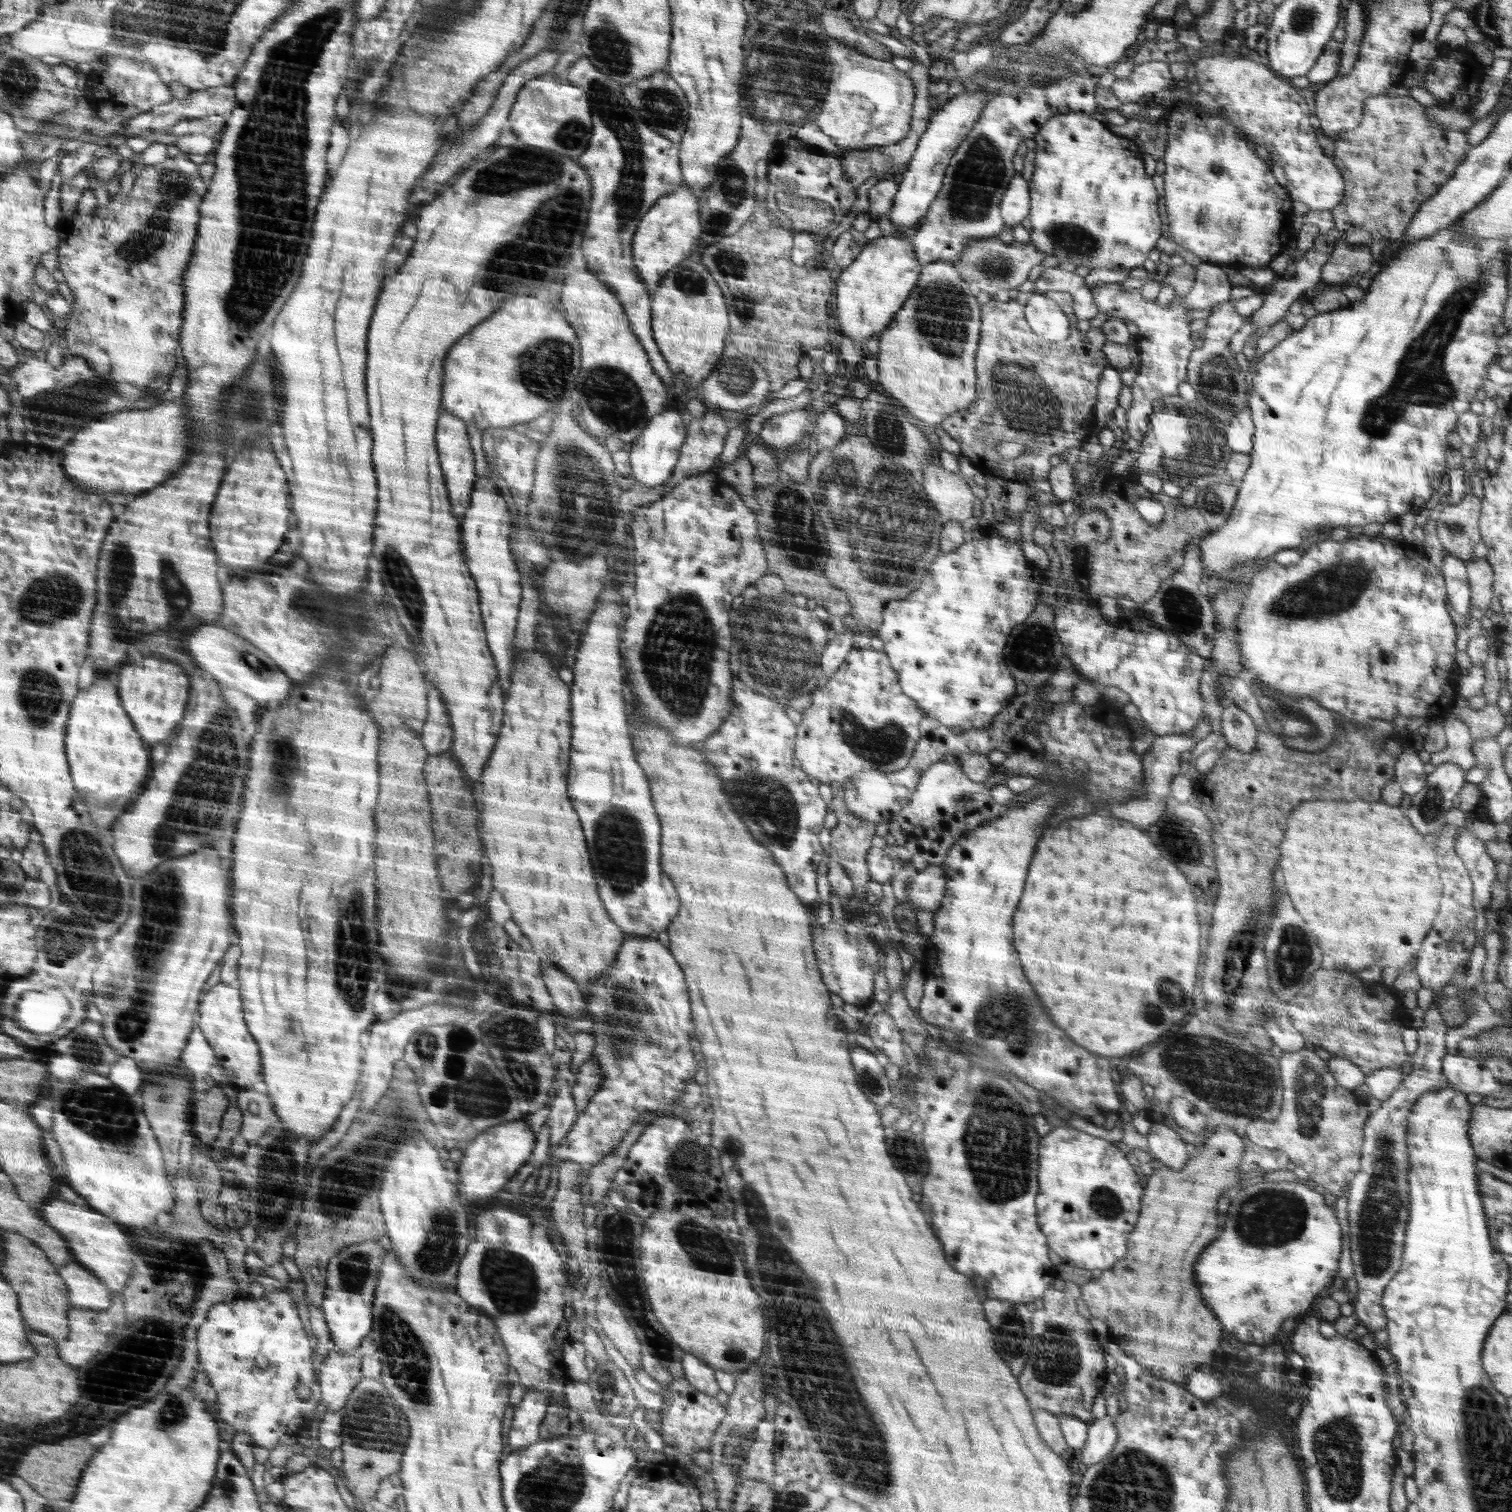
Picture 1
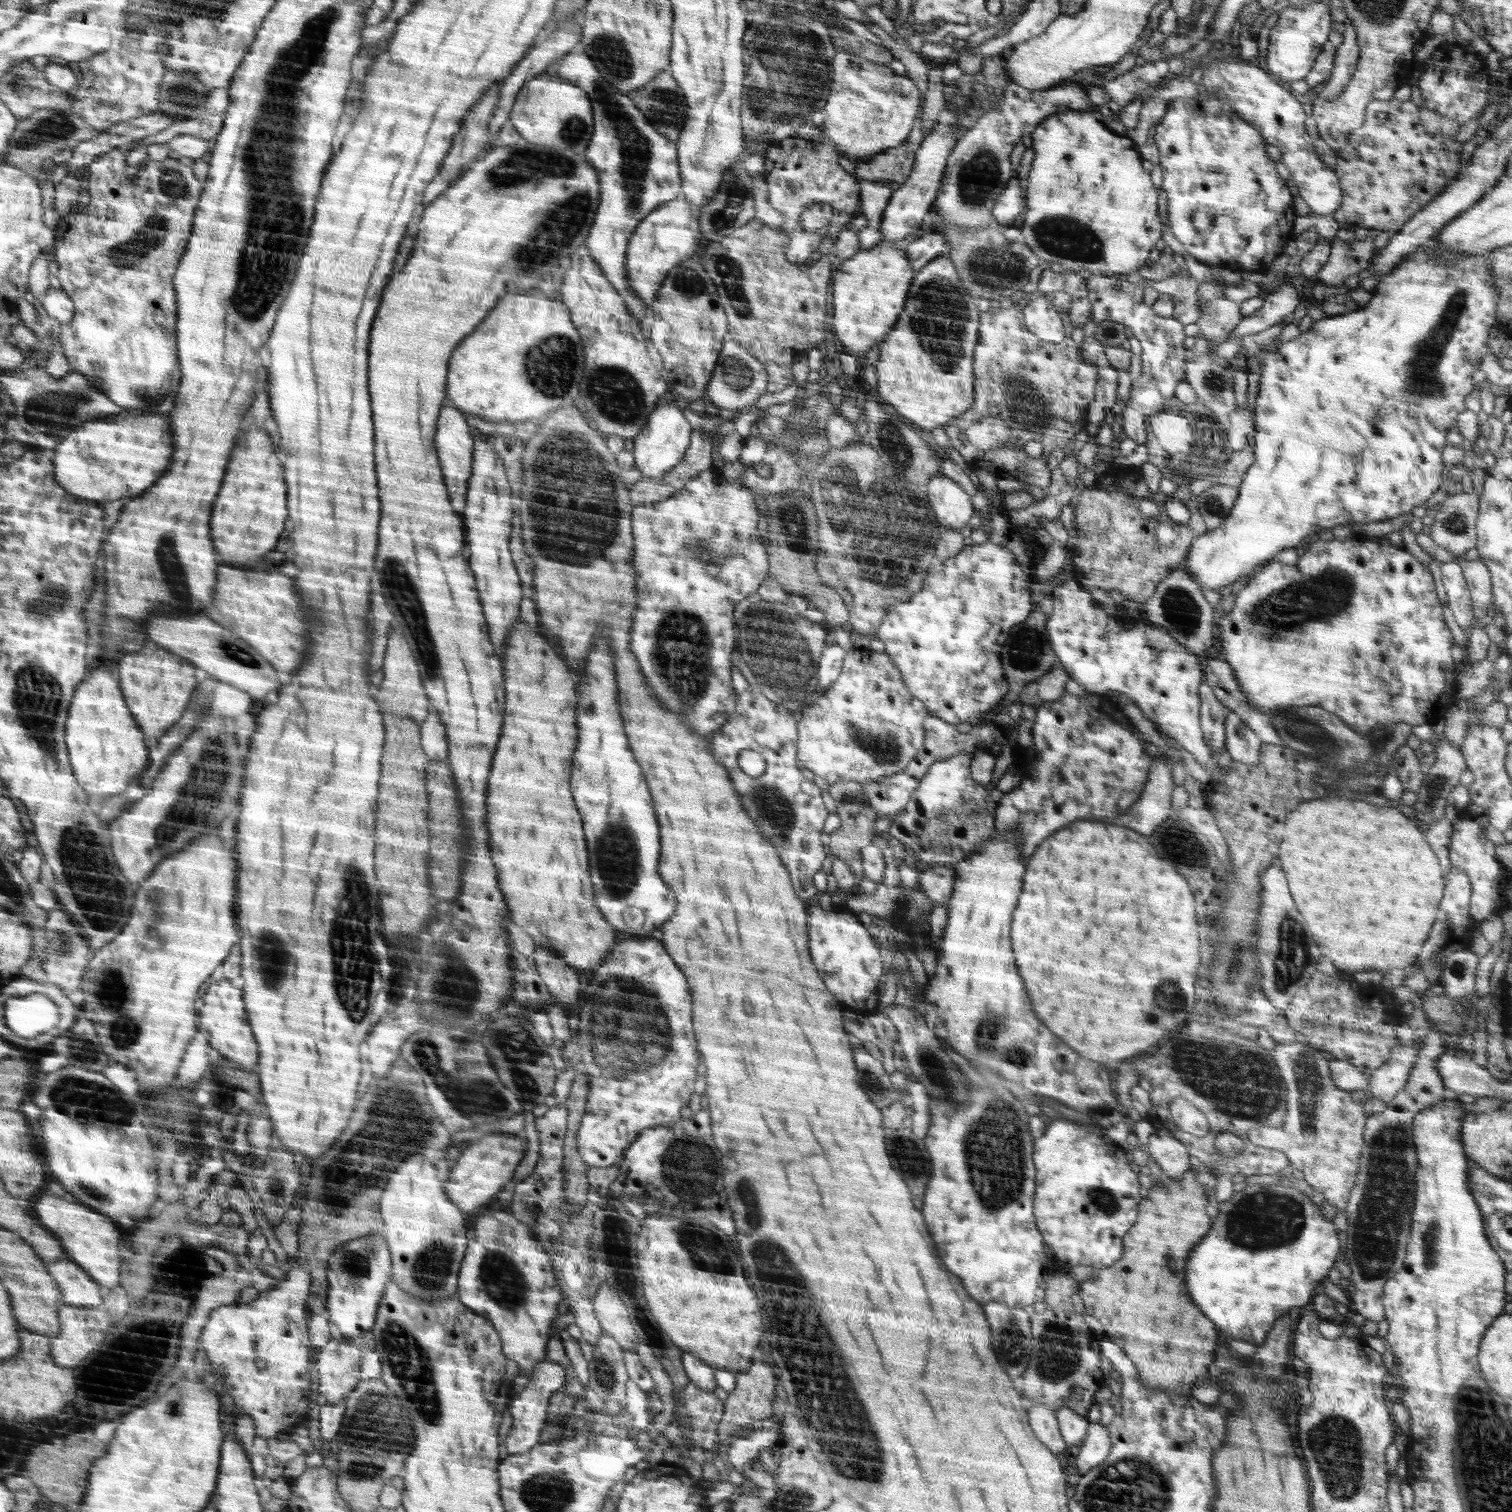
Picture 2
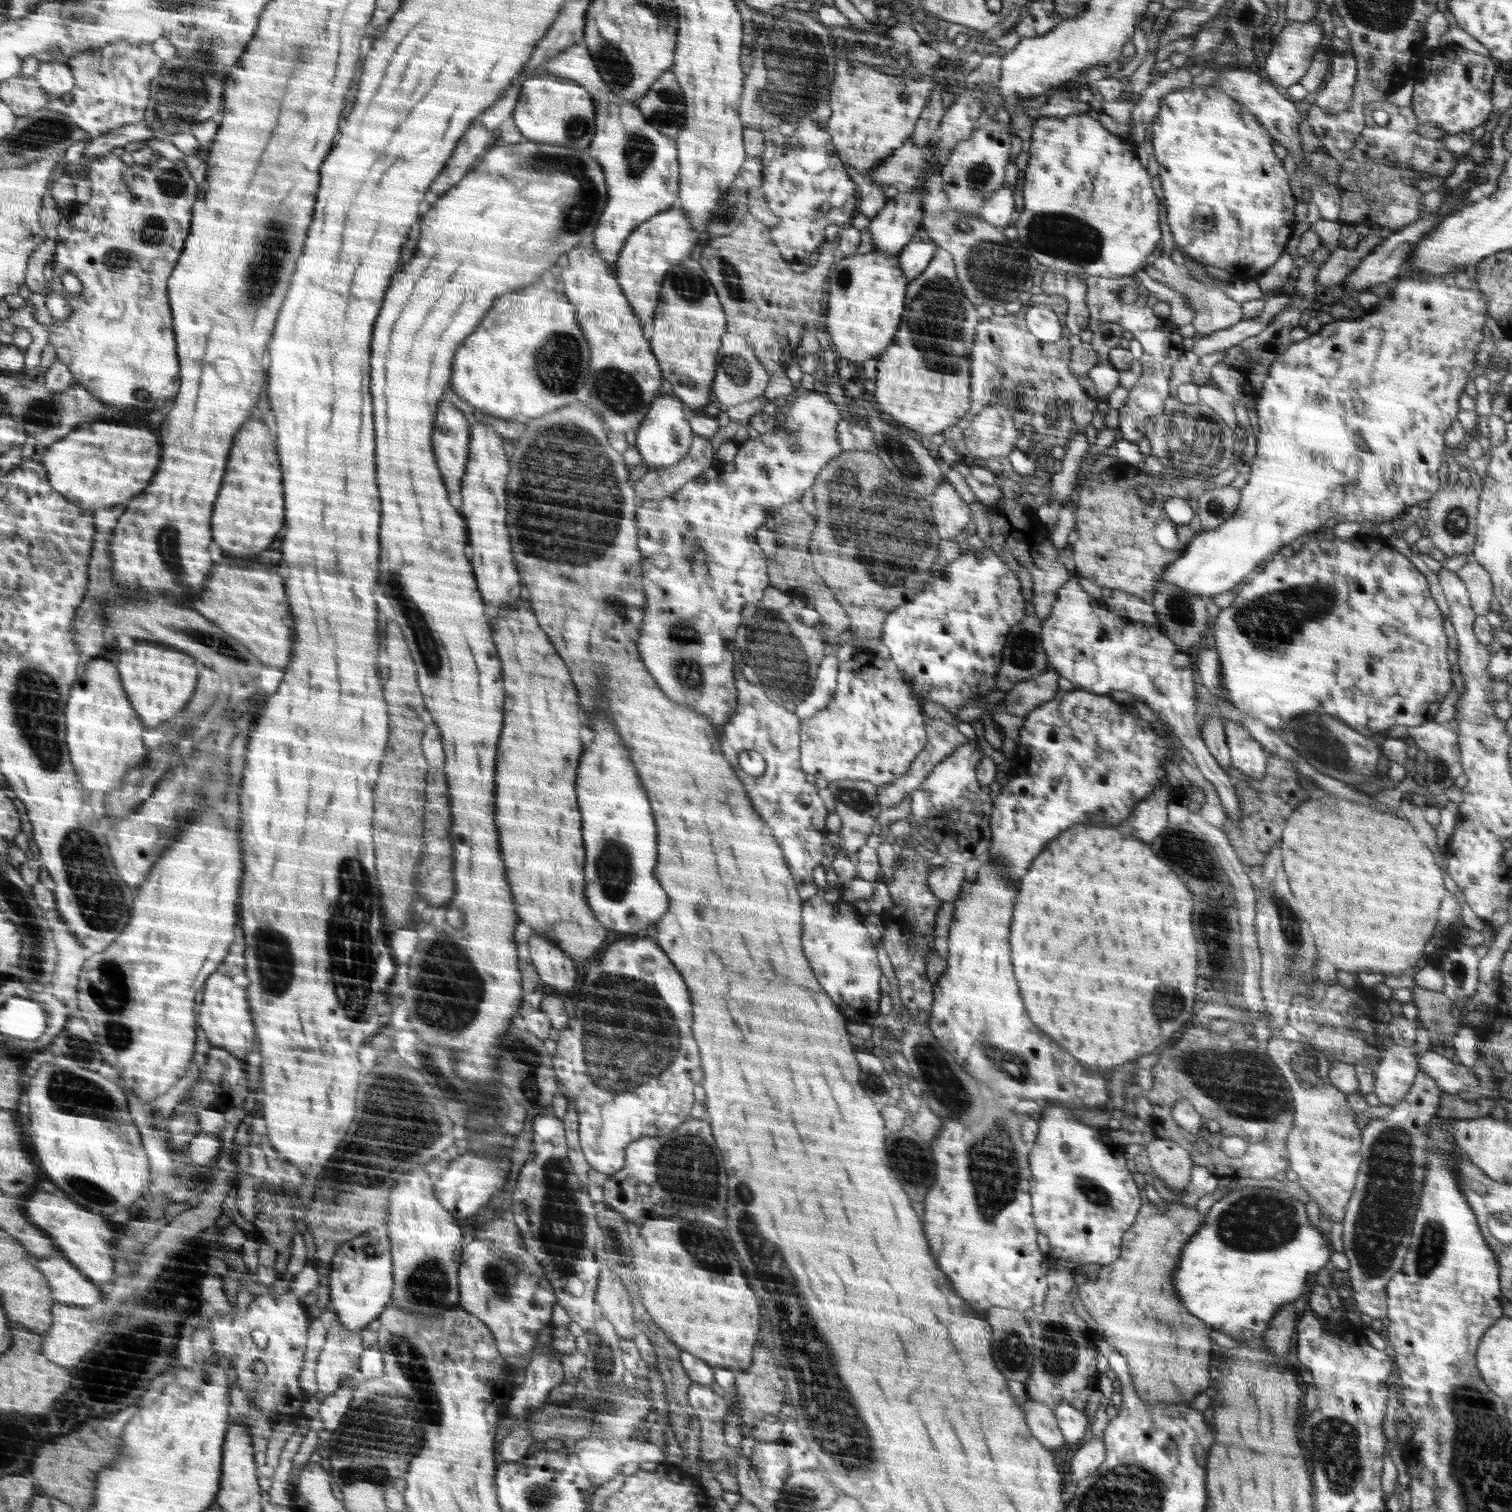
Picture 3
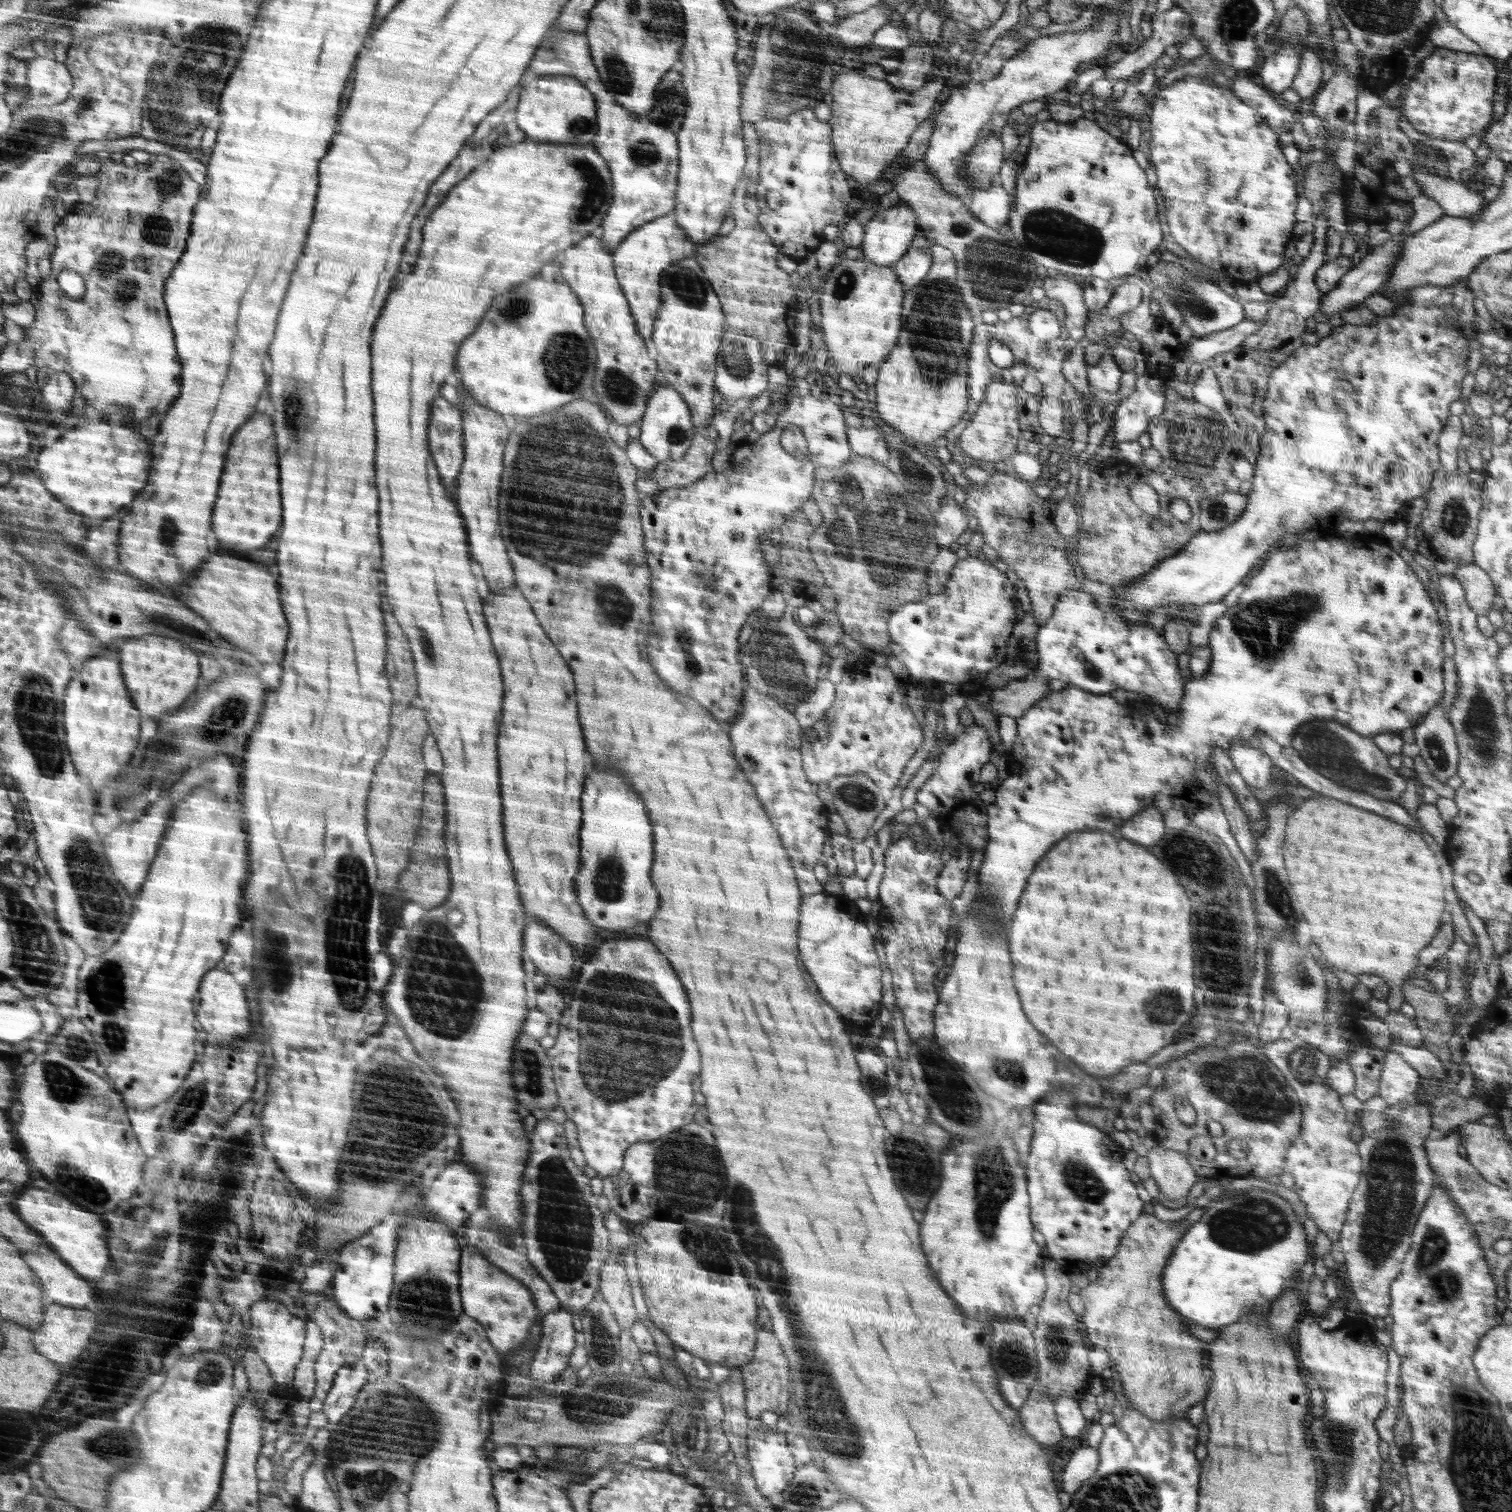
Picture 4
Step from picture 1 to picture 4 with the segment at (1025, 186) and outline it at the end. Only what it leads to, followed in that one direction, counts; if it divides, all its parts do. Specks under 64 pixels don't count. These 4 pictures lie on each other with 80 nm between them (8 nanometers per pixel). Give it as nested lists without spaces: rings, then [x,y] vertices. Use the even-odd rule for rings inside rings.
[[[1000,184],[991,189],[978,189],[965,202],[976,219],[995,229],[1007,224],[1013,205],[1012,197]]]

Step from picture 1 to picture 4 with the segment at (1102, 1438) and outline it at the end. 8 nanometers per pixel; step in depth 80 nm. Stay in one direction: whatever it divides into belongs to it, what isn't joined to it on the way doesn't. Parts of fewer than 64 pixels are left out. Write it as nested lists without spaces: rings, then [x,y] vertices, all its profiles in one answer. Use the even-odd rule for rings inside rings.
[[[1087,1444],[1076,1449],[1063,1471],[1059,1474],[1060,1490],[1074,1496],[1082,1483],[1096,1472],[1100,1455],[1098,1449]]]

